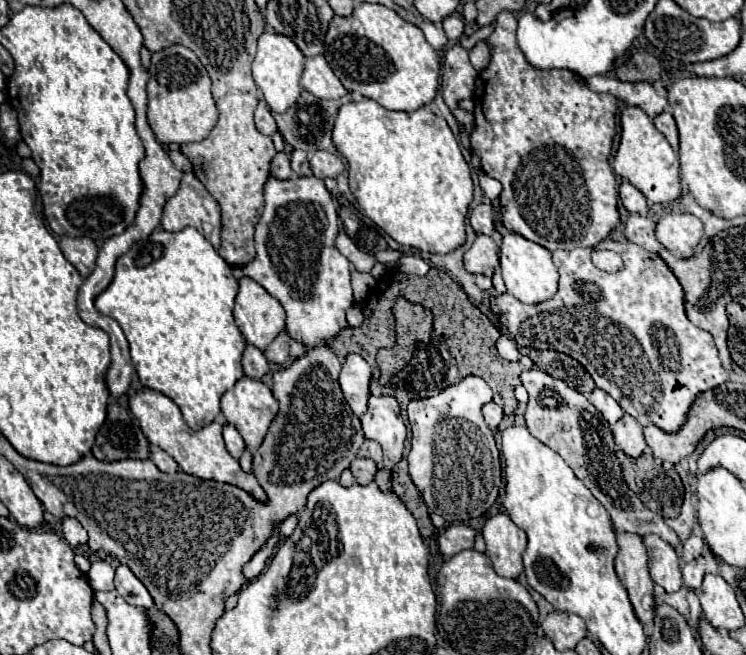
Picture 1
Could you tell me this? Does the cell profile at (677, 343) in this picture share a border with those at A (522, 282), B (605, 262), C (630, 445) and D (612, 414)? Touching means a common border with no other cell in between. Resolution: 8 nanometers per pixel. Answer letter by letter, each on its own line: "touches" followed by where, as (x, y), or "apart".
A: touches (546, 299)
B: touches (605, 270)
C: touches (634, 418)
D: touches (612, 397)

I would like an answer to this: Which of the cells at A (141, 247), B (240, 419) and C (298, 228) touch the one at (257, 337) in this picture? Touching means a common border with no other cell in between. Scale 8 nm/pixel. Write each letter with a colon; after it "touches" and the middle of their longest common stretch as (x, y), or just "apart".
A: touches (233, 314)
B: apart
C: touches (270, 296)

